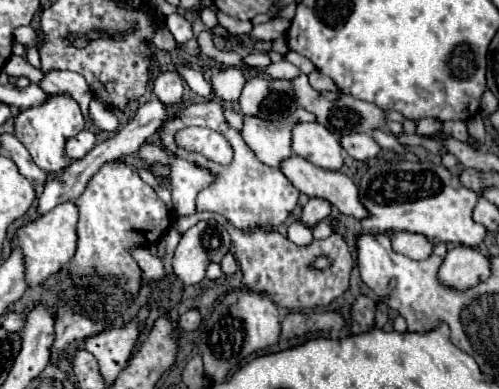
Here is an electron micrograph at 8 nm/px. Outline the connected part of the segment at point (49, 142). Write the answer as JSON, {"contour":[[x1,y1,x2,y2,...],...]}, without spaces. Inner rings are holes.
{"contour":[[52,94,44,104,32,106,26,110,20,110,16,116,16,138,28,148,32,160,46,172,54,174,70,164,70,160,64,156,64,142,66,138,78,134,84,130,84,118,80,112,78,102,68,94]]}

